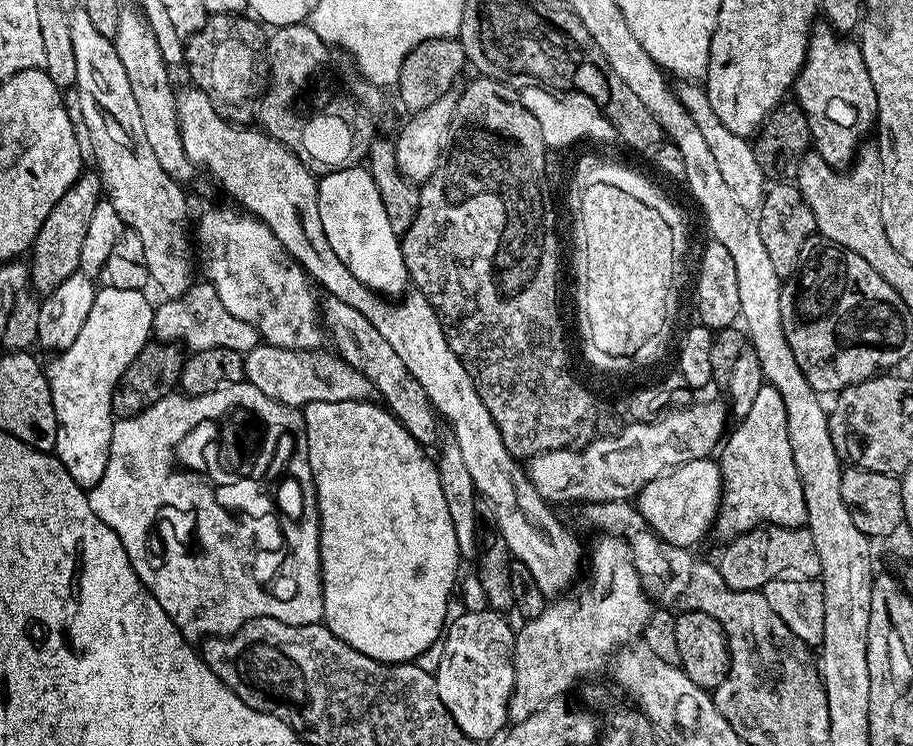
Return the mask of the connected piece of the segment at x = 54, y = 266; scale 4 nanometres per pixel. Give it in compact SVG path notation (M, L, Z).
M95 170L88 171L78 177L74 186L70 186L70 190L66 190L66 194L62 194L62 198L58 198L54 210L50 210L50 214L46 214L46 222L42 222L36 235L36 241L32 243L30 284L37 293L52 292L58 286L62 286L62 282L66 282L66 278L70 278L75 272L80 271L82 242L86 239L86 226L90 226L90 218L94 218L94 210L102 200L100 173Z

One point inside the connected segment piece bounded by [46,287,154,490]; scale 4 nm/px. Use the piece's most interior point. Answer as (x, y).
(82, 379)

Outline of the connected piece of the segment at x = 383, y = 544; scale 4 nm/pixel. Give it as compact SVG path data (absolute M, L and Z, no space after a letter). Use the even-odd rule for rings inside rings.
M368 400L350 402L310 402L304 405L302 435L308 447L308 461L312 481L316 487L316 505L320 515L320 585L324 591L323 623L339 640L354 650L366 654L384 664L407 664L415 661L428 647L441 639L446 628L447 604L453 599L452 587L456 584L456 571L462 557L458 538L454 538L454 522L450 522L450 510L442 494L442 482L438 482L438 467L419 442L403 428L387 407Z

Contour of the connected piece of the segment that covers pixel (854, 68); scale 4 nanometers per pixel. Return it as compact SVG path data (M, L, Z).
M831 27L818 28L808 37L808 54L804 58L804 67L796 76L794 100L808 120L815 155L838 170L842 164L847 165L853 159L861 145L860 138L873 129L878 98L874 94L874 82L870 82L870 70L866 70L859 43L855 39L841 38Z

